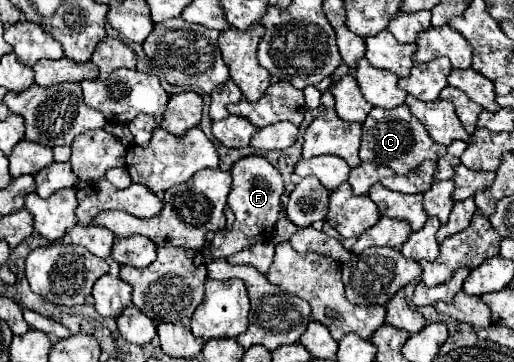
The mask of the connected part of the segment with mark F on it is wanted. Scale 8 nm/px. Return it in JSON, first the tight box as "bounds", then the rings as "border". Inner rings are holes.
{"bounds":[206,156,284,258],"border":[[[246,156],[232,166],[232,190],[228,194],[228,204],[236,216],[230,230],[216,232],[214,240],[206,246],[212,248],[212,258],[228,258],[242,248],[258,242],[270,242],[274,236],[274,226],[280,212],[280,196],[284,194],[284,180],[280,172],[262,156]]]}

